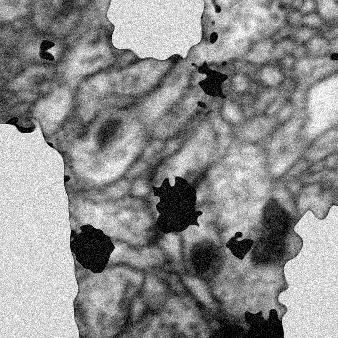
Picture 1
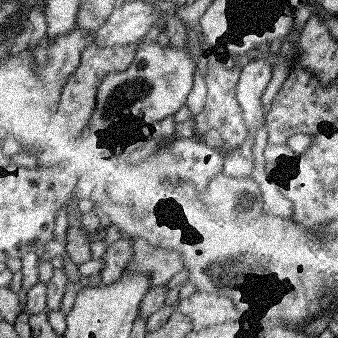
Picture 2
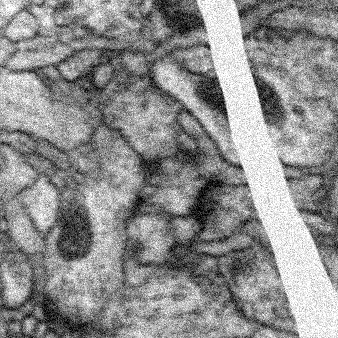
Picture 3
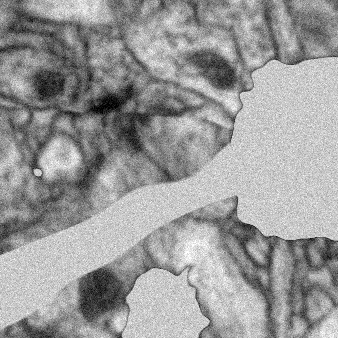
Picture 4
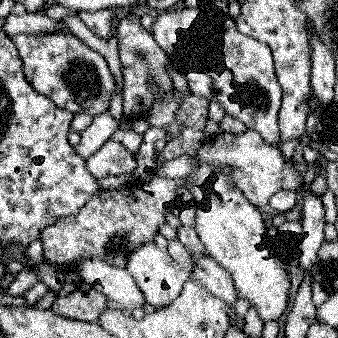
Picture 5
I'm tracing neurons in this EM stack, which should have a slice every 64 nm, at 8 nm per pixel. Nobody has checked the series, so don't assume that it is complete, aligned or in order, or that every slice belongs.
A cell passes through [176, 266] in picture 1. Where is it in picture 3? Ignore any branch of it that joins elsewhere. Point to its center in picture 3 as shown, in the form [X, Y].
[185, 227]

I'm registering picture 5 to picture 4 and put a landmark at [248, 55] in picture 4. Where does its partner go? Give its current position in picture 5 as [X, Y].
[282, 74]

